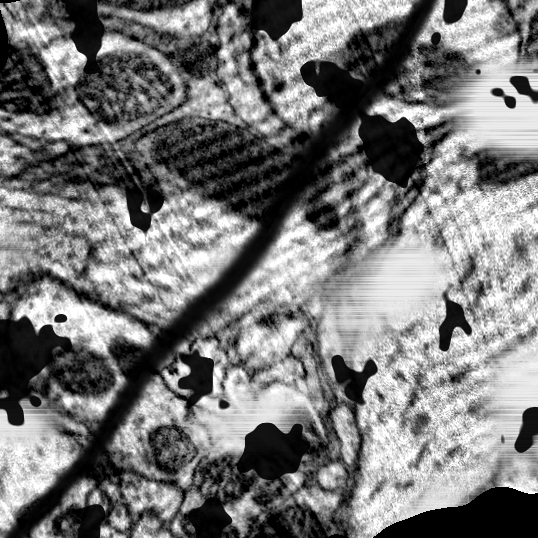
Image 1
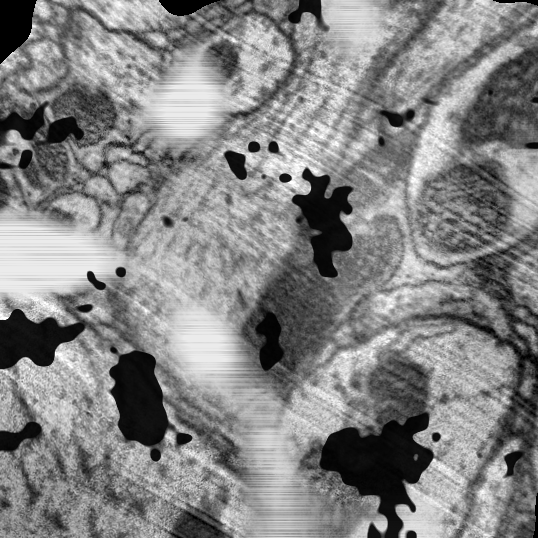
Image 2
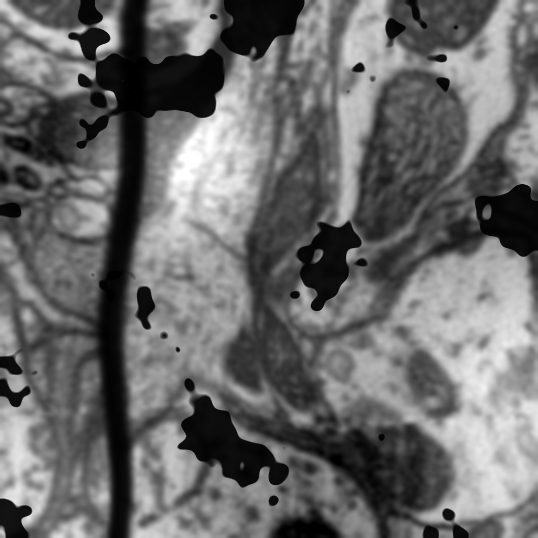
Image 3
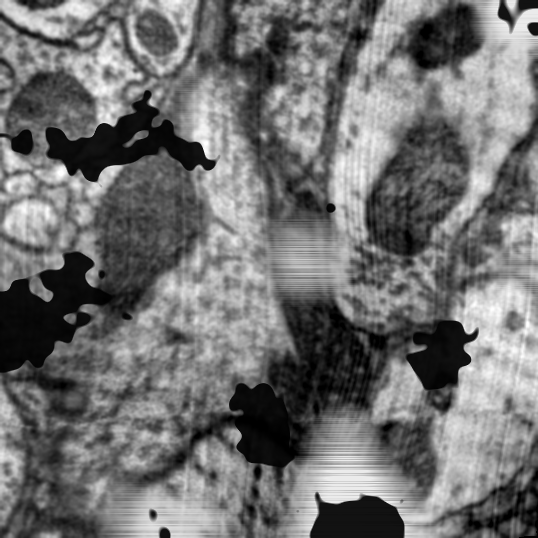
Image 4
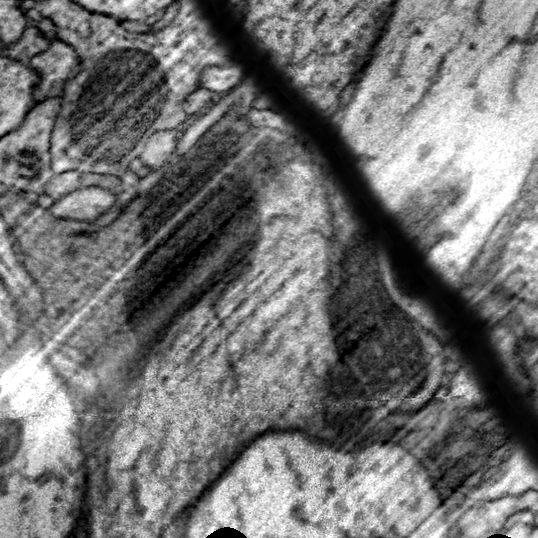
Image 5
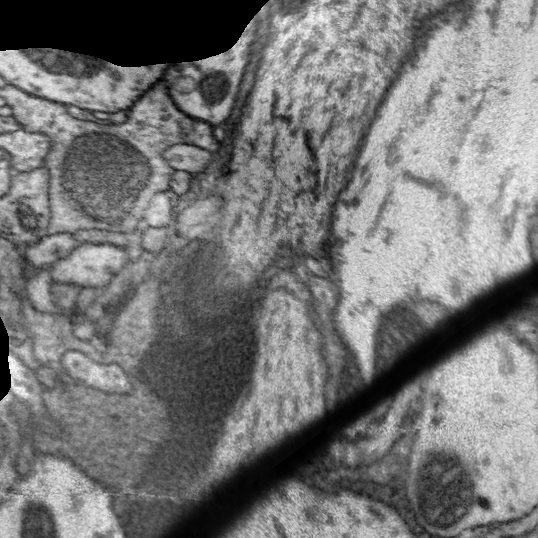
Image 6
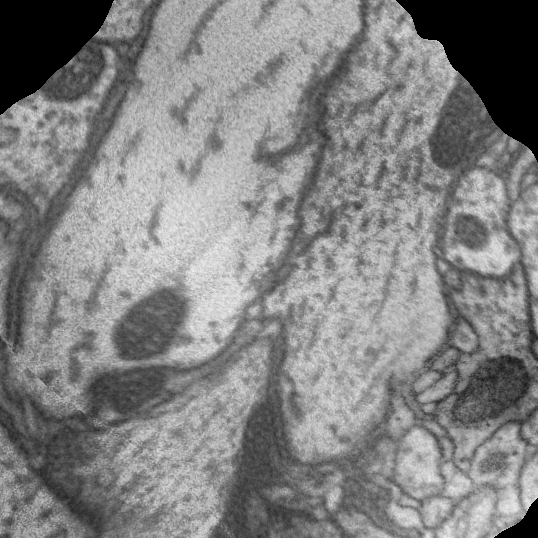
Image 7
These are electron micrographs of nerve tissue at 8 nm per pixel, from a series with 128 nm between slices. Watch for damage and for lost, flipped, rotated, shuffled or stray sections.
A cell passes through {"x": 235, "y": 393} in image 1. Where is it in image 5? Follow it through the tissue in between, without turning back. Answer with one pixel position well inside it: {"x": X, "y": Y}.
{"x": 61, "y": 185}

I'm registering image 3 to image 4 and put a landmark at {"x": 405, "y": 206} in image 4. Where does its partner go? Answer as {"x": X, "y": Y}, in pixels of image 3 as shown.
{"x": 397, "y": 185}

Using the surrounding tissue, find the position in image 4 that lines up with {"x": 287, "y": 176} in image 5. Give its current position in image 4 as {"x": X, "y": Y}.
{"x": 222, "y": 198}

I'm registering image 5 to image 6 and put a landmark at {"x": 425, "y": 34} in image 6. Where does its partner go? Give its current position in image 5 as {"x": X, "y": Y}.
{"x": 400, "y": 20}

